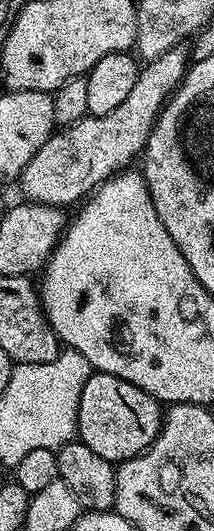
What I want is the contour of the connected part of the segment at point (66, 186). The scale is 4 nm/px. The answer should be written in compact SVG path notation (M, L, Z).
M182 48L170 49L159 58L149 59L139 69L132 92L112 112L104 116L95 114L81 118L70 126L55 129L44 148L28 160L22 169L20 183L27 199L45 206L68 208L72 202L81 203L102 183L133 167L136 159L146 149L146 141L171 94L182 83L188 69L188 57Z

